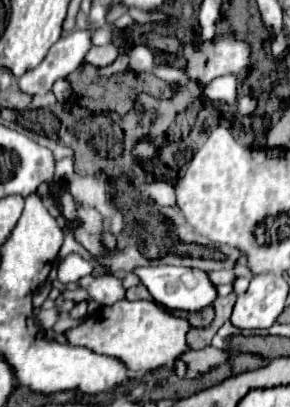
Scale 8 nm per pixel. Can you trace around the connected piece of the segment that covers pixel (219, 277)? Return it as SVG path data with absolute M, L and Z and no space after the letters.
M236 266L234 270L216 270L216 272L208 272L208 276L210 276L210 280L212 280L216 286L220 286L220 284L232 282L232 280L238 278L238 276L246 276L246 268Z

